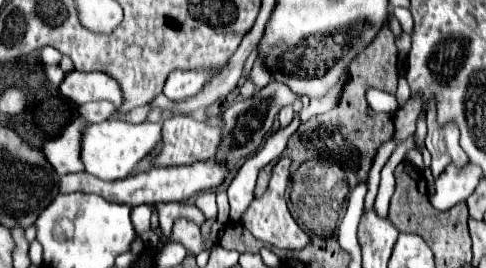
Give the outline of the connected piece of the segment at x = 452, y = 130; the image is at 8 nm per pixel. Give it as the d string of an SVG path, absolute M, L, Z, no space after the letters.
M429 103L427 109L427 149L433 155L433 163L431 163L431 171L435 177L439 177L447 165L455 165L455 167L465 167L469 163L467 153L461 149L459 145L459 129L449 123L445 127L441 127L437 123L437 113L435 113L435 103Z

